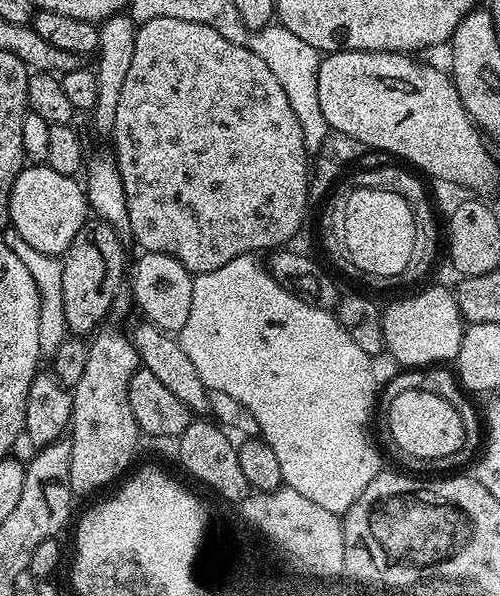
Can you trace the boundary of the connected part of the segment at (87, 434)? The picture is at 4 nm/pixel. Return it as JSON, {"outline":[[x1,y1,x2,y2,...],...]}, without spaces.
{"outline":[[100,329,90,339,89,360,85,363,85,372,71,390,69,439,72,446,72,462,69,464,69,480,71,493,75,496,91,494,94,490,109,485,114,478,122,479,132,469,131,461,135,458,135,449,139,446,139,438,141,439,137,420,133,420,133,408,129,408,129,380,133,380,136,370,140,369,139,353,124,331,122,334,119,330,107,329]]}

